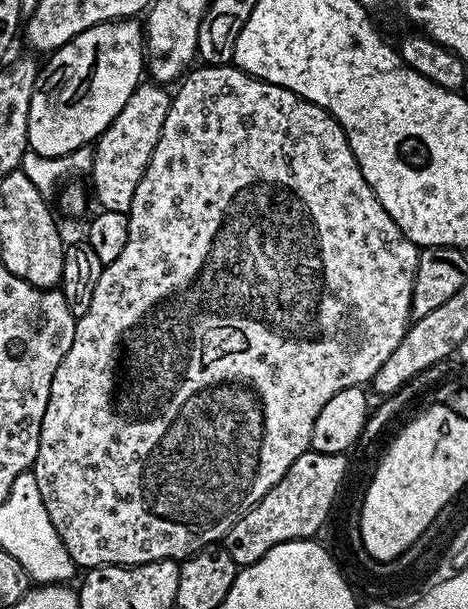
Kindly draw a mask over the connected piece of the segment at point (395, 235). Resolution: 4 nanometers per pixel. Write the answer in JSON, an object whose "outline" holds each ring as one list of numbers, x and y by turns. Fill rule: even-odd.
{"outline":[[200,66,194,67,180,81,178,92,172,93,170,110,167,112,166,121,163,124,162,133,155,145,154,153,143,170,139,184,135,187,134,198,127,213,129,217,129,233,127,234,127,246,123,246,123,254,115,258,115,262,104,265,99,274,99,282,95,286,95,295,91,298,91,306,87,306,87,314,77,317,77,329,75,338,71,342,71,350,59,362,59,370,55,370,55,378,51,382,51,394,47,402,47,410,43,414,43,426,39,434,39,454,35,458,31,469,35,482,39,482,39,493,43,498,43,506,47,508,48,517,55,526,55,532,62,539,67,554,74,560,76,567,81,570,102,568,108,564,146,564,156,560,176,560,178,562,186,556,201,551,202,548,220,541,287,474,287,470,304,452,310,451,311,434,315,418,319,418,319,410,327,406,327,402,339,390,344,388,356,388,365,386,373,379,373,375,380,370,383,362,395,354,395,346,405,337,411,323,411,311,413,309,413,283,417,277,417,262,419,249,416,244,409,241,395,226,391,214,383,210,379,198,371,190,367,178,363,178,361,167,355,162,355,154,335,118,330,112,323,111,319,106,307,102,301,96,296,96,291,90,283,86,269,84,265,80,256,80,254,76,248,76,236,66]]}

